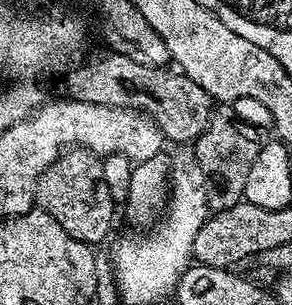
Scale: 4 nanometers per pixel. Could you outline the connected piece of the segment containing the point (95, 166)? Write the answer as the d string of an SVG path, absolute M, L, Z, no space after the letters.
M69 147L60 151L57 161L53 161L37 181L35 207L49 213L69 237L88 245L102 244L102 239L115 223L117 207L117 201L109 193L109 185L105 185L103 159L86 147Z

